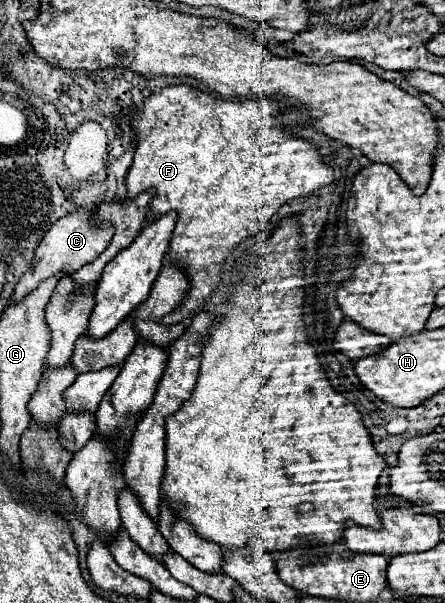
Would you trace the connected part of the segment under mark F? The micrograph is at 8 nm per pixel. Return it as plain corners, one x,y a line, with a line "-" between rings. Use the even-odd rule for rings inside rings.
187,84
165,86
145,99
143,112
133,122
135,156
125,178
125,200
133,200
137,194
155,188
155,196
149,204
149,218
155,220
171,210
177,212
179,218
167,248
167,262
175,268
183,268
189,280
189,292
183,302
163,316
159,320
161,324
177,324
195,312
219,284
221,264
229,252
241,240
263,230
285,202
311,194
333,180
333,170
321,162
317,146
291,136
279,126
275,116
281,110
283,106
273,100
227,100

